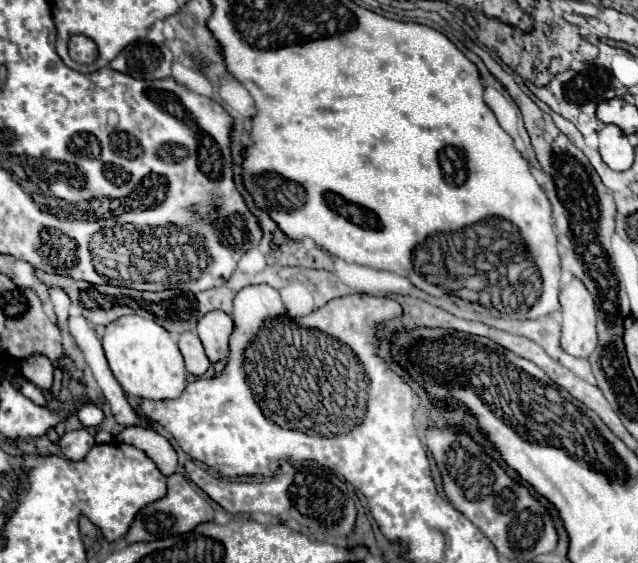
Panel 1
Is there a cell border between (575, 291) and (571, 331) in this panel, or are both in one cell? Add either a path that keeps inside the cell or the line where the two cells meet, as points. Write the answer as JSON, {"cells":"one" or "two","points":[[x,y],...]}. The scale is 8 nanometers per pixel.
{"cells":"one","points":[[571,311]]}

